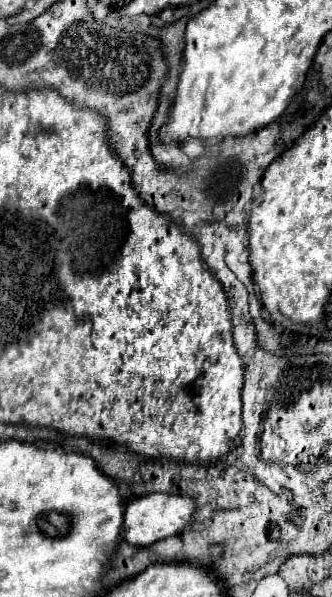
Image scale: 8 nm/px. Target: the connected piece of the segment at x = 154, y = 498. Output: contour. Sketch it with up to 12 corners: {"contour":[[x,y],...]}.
{"contour":[[150,493],[124,507],[122,539],[148,547],[180,535],[194,501]]}

